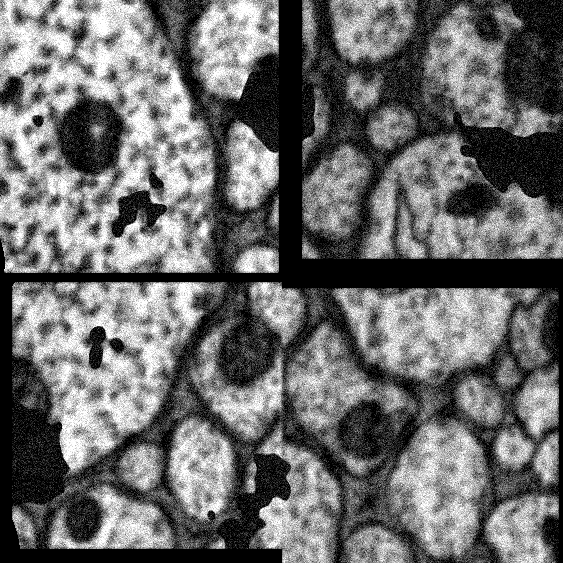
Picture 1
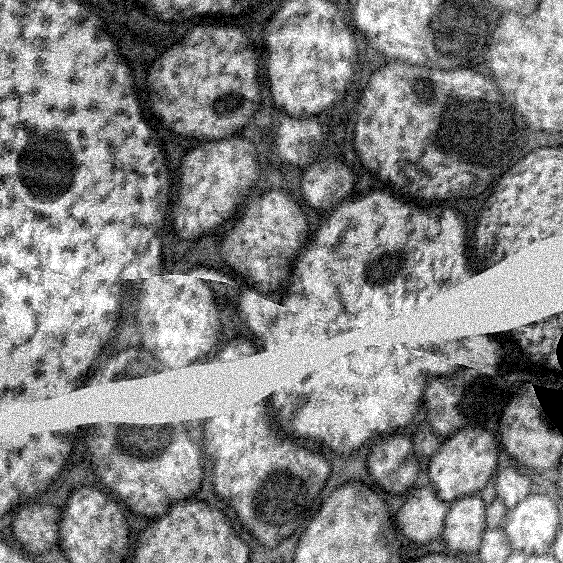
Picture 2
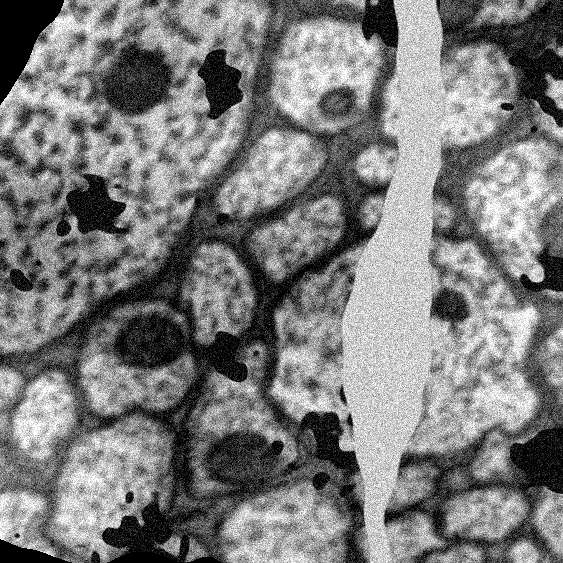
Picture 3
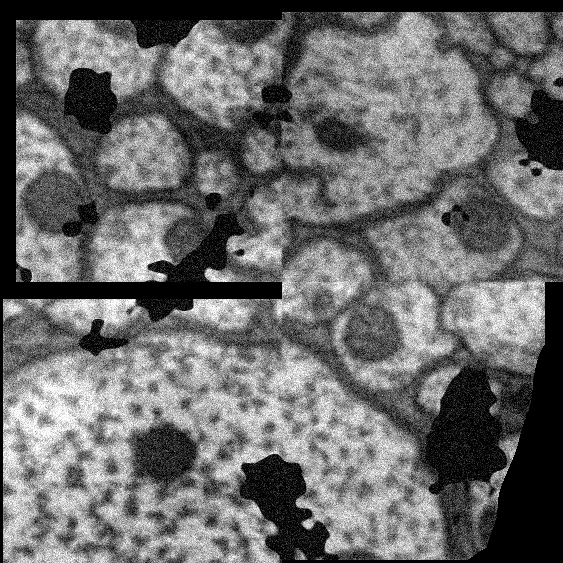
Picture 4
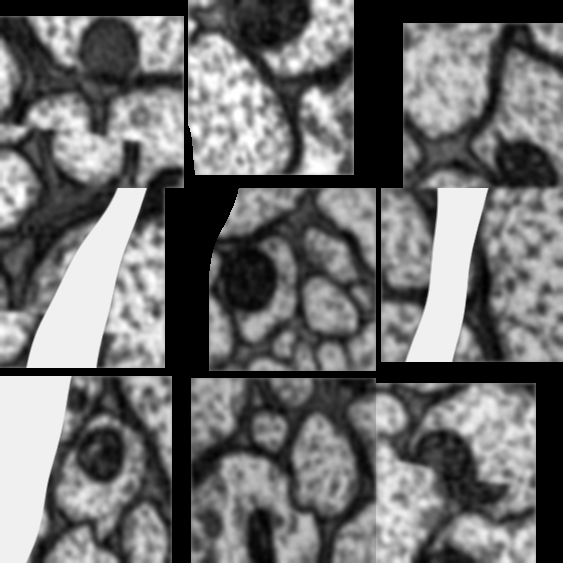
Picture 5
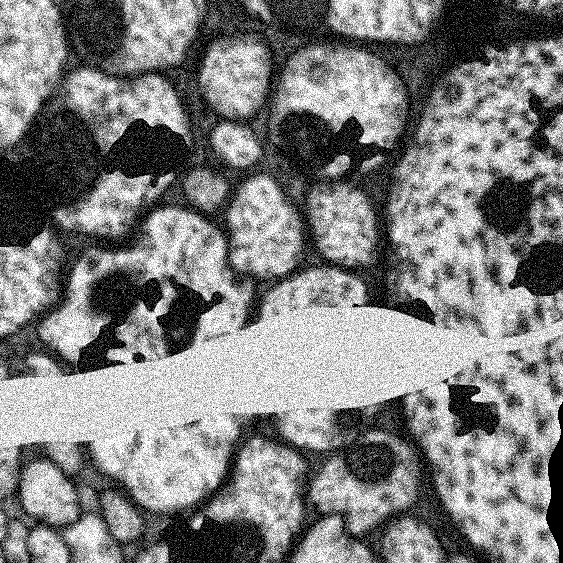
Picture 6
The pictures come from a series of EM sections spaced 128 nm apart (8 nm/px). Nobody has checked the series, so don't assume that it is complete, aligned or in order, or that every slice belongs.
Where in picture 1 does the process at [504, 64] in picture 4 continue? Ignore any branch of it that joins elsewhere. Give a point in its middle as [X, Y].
[507, 376]

